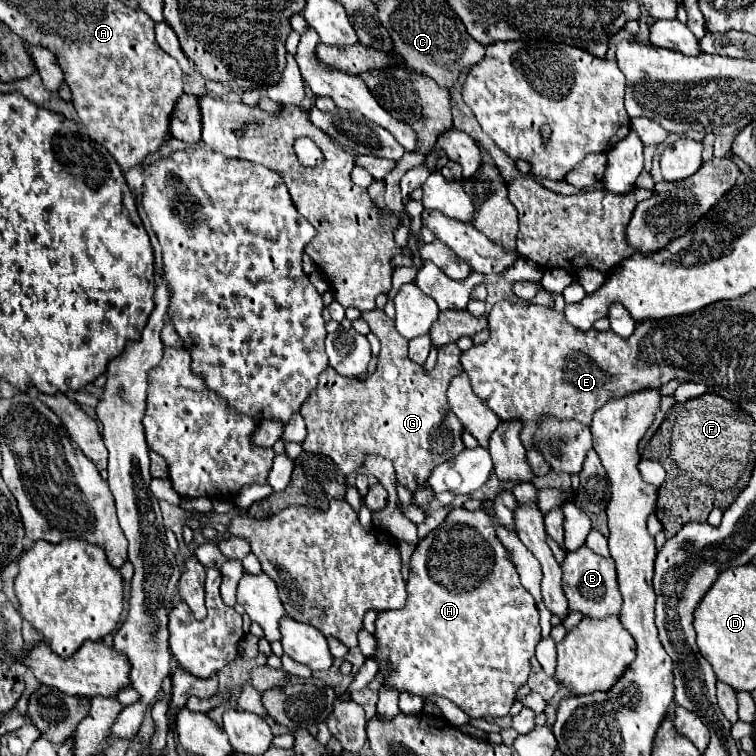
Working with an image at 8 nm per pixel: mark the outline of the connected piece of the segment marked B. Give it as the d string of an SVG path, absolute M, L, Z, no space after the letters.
M581 546L573 552L567 552L563 562L563 588L569 600L569 610L583 612L593 618L605 618L621 612L621 594L617 592L617 572L611 558L595 556L587 546Z

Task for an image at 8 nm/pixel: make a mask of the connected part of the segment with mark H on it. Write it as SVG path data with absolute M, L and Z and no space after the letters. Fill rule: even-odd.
M451 508L445 522L435 528L433 532L429 532L425 536L425 540L419 542L419 546L415 548L413 552L413 558L411 558L411 572L409 572L409 580L407 580L407 604L405 608L401 610L387 610L387 612L381 612L377 616L377 660L379 660L379 666L381 670L391 668L391 674L387 676L385 684L389 686L395 686L399 692L407 690L411 694L417 694L417 696L427 696L427 694L439 694L447 700L451 700L455 706L459 706L469 718L497 718L497 716L507 716L509 714L509 708L511 704L515 702L515 692L519 690L521 684L527 682L527 676L529 676L529 660L535 656L535 646L537 642L541 640L541 626L539 626L539 612L535 608L535 600L533 596L523 588L521 580L519 580L519 574L515 570L515 564L511 562L509 558L509 552L507 548L499 542L497 534L495 534L495 526L491 522L491 518L487 516L485 510L475 510L475 512L469 512L465 508ZM443 556L457 556L453 560L453 566L449 572L445 574L439 574L441 572L441 558Z

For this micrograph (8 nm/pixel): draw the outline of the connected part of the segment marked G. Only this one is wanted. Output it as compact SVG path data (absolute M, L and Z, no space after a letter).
M383 310L363 312L363 320L367 320L371 332L381 342L377 370L365 380L349 380L329 366L319 374L317 390L301 406L307 424L303 448L329 456L345 476L363 464L365 454L385 456L393 462L397 480L413 492L417 484L427 482L429 472L437 464L453 460L465 448L461 442L463 426L447 404L447 388L463 372L459 362L461 350L455 342L447 344L439 350L437 366L425 372L409 360L407 340L395 330L393 320Z

